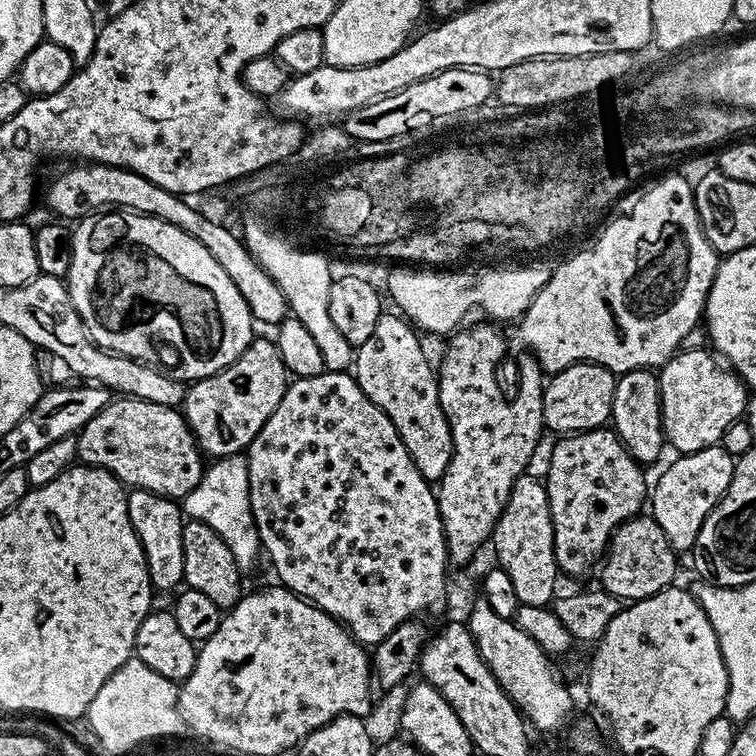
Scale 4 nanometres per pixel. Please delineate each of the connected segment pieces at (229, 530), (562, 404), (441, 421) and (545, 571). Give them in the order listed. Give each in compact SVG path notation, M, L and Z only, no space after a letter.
M245 453L219 457L211 463L205 469L198 486L184 497L182 510L189 519L204 522L219 534L230 547L242 574L248 574L255 566L262 545L249 502L249 466Z
M591 360L581 364L571 364L560 372L553 372L544 385L544 427L552 434L571 434L589 432L603 428L612 419L617 373Z
M381 314L378 318L378 326L374 326L374 334L370 334L370 338L366 338L366 342L359 345L354 352L354 377L355 380L365 392L366 397L370 398L371 402L374 402L375 406L380 407L386 414L386 417L390 418L390 422L394 424L395 430L401 436L401 440L406 450L409 451L410 458L414 462L414 466L418 466L418 470L422 474L422 478L429 482L438 482L446 474L446 470L450 466L450 458L452 457L452 435L450 434L450 426L448 425L448 419L446 414L442 410L442 402L440 401L440 381L437 373L428 365L428 356L424 353L424 348L420 345L417 329L413 327L408 320L404 318L398 318L395 320L394 317L388 316L388 314Z
M525 474L518 477L514 486L510 490L510 498L498 518L498 522L492 527L490 537L490 548L496 551L495 563L506 570L506 575L514 585L514 590L518 593L521 604L526 606L548 606L553 602L552 595L556 592L556 576L558 569L556 566L556 555L554 554L554 526L552 525L552 515L550 514L550 498L548 489L543 479L532 474Z

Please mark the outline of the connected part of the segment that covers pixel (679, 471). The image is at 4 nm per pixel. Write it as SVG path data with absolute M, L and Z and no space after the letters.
M719 446L697 452L685 452L675 458L677 460L657 478L656 484L654 480L651 485L650 508L652 504L652 509L650 509L650 515L658 522L658 526L662 526L662 534L666 534L672 549L678 554L688 554L696 544L698 530L702 530L702 522L706 522L706 518L712 513L714 506L718 506L718 502L726 494L732 481L736 461L726 449Z

